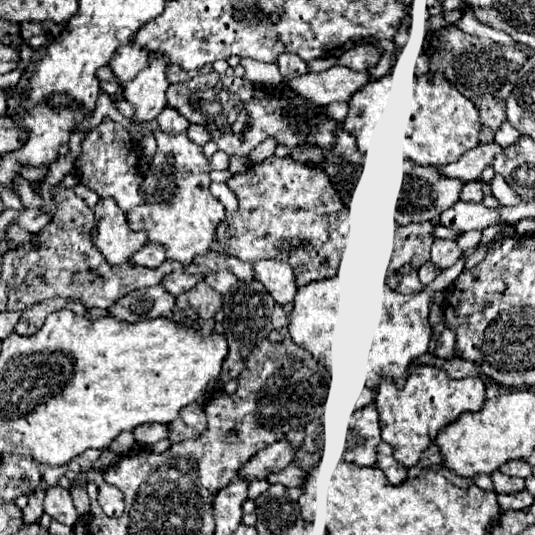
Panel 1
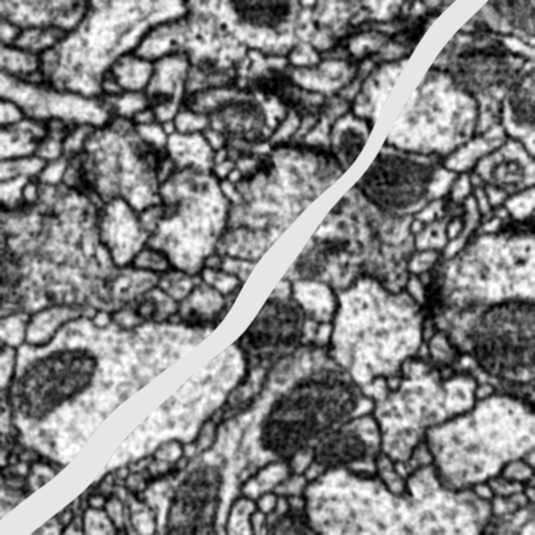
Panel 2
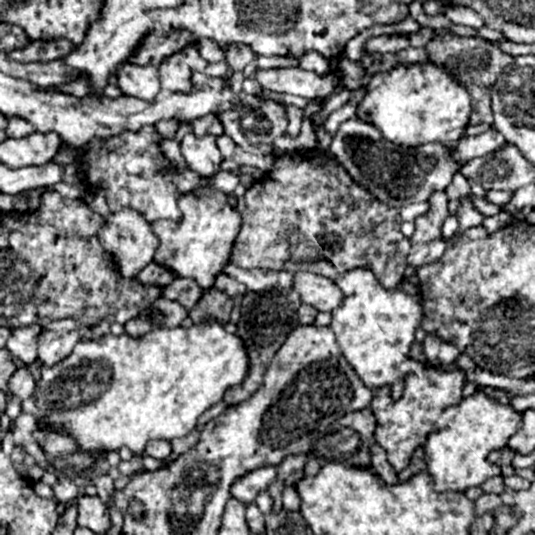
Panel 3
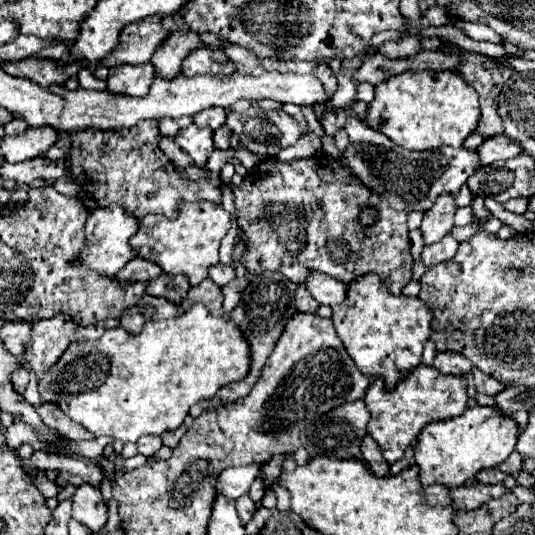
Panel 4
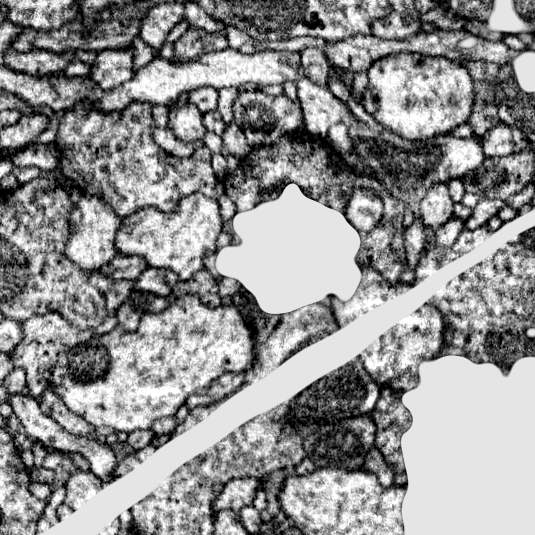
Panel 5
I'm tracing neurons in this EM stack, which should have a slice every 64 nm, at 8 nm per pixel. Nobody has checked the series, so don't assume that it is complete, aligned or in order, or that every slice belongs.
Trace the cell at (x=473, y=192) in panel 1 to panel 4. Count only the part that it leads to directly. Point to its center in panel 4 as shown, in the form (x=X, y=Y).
(x=464, y=197)

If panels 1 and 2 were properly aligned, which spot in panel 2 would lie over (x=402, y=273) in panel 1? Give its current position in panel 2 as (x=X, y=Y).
(x=386, y=267)

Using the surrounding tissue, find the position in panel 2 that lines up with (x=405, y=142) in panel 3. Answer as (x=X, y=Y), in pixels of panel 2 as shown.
(x=413, y=146)

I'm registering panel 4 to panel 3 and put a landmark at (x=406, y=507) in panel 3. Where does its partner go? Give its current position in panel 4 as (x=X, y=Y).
(x=400, y=500)

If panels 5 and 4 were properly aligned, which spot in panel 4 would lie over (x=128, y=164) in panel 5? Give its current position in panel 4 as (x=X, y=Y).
(x=137, y=177)

